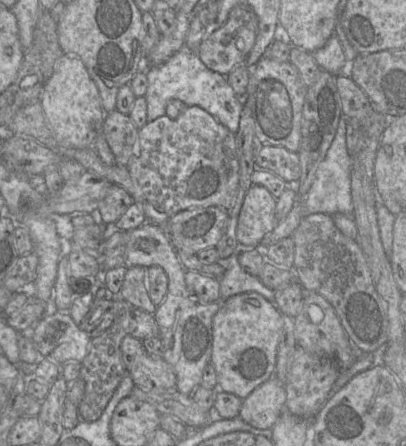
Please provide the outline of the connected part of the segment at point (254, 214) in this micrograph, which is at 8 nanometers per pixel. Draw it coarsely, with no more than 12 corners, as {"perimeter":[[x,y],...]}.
{"perimeter":[[252,185],[236,238],[256,248],[276,225],[277,199]]}

